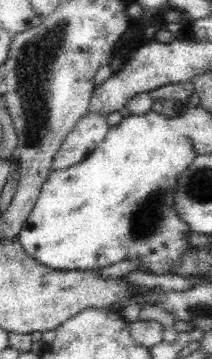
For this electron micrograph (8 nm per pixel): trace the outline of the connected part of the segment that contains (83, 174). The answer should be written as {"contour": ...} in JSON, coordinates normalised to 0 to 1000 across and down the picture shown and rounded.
{"contour":[[[708,304],[689,318],[618,318],[575,329],[561,345],[524,351],[505,368],[500,384],[420,429],[387,451],[330,462],[302,474],[241,474],[198,515],[189,540],[170,552],[160,579],[142,602],[123,607],[123,624],[104,630],[94,652],[75,657],[123,710],[142,710],[170,730],[226,741],[250,752],[425,752],[500,747],[533,741],[571,727],[613,727],[618,721],[660,721],[679,727],[679,741],[660,755],[731,766],[788,766],[816,758],[816,744],[840,727],[858,727],[868,708],[906,696],[906,680],[887,674],[887,652],[901,649],[896,632],[840,610],[840,593],[821,582],[821,535],[840,518],[840,490],[896,462],[896,451],[925,440],[925,421],[906,409],[906,393],[882,382],[844,382],[830,368],[802,359],[792,348],[797,326],[745,318]]]}

